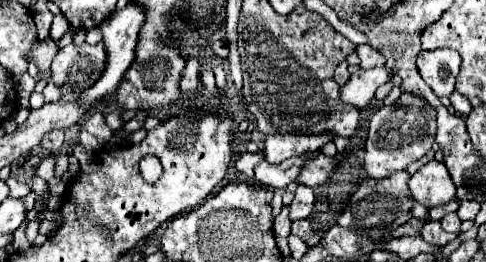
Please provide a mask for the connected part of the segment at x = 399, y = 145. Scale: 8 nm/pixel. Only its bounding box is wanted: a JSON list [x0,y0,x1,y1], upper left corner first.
[365,92,437,178]

